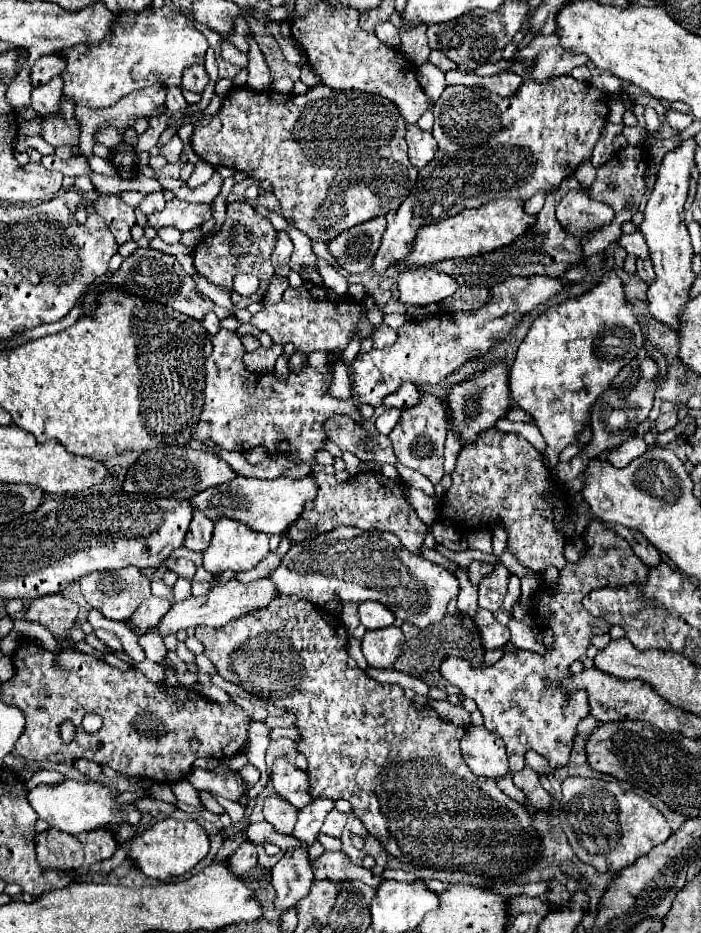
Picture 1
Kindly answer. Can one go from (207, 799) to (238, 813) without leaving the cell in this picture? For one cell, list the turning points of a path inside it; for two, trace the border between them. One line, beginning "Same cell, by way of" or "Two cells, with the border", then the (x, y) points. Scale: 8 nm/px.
Two cells, with the border (212, 794), (216, 801), (218, 801), (219, 805), (222, 805), (222, 807), (226, 809), (227, 813)

